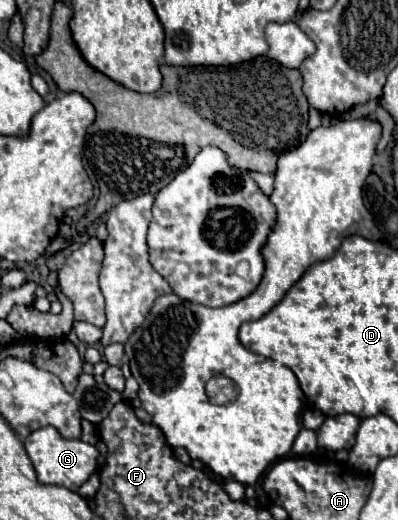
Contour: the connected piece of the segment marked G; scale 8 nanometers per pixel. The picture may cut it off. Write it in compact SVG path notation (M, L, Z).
M42 427L34 433L30 433L24 447L36 469L40 483L64 485L70 491L78 491L78 487L96 471L98 449L80 439L64 439L54 427Z

